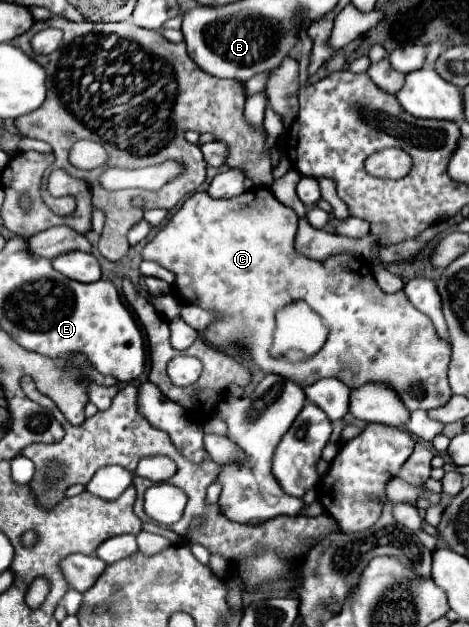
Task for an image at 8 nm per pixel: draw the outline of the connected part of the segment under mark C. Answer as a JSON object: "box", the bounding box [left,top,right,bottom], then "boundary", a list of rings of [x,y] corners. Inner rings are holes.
{"box":[144,188,452,410],"boundary":[[[268,188],[248,190],[232,200],[214,200],[208,192],[192,194],[170,222],[146,244],[144,260],[154,260],[176,274],[176,292],[182,302],[198,304],[214,312],[218,318],[206,328],[204,338],[220,350],[230,344],[244,346],[266,374],[280,374],[302,386],[314,384],[320,378],[338,378],[350,388],[366,382],[388,382],[404,400],[408,410],[432,410],[444,406],[452,398],[448,384],[450,346],[444,344],[422,312],[418,312],[404,292],[384,294],[370,270],[370,264],[348,254],[332,256],[324,262],[310,260],[292,248],[292,234],[296,236],[298,216],[284,206]],[[292,302],[306,302],[328,328],[328,338],[320,352],[310,358],[272,356],[270,344],[274,334],[274,316]]]}

